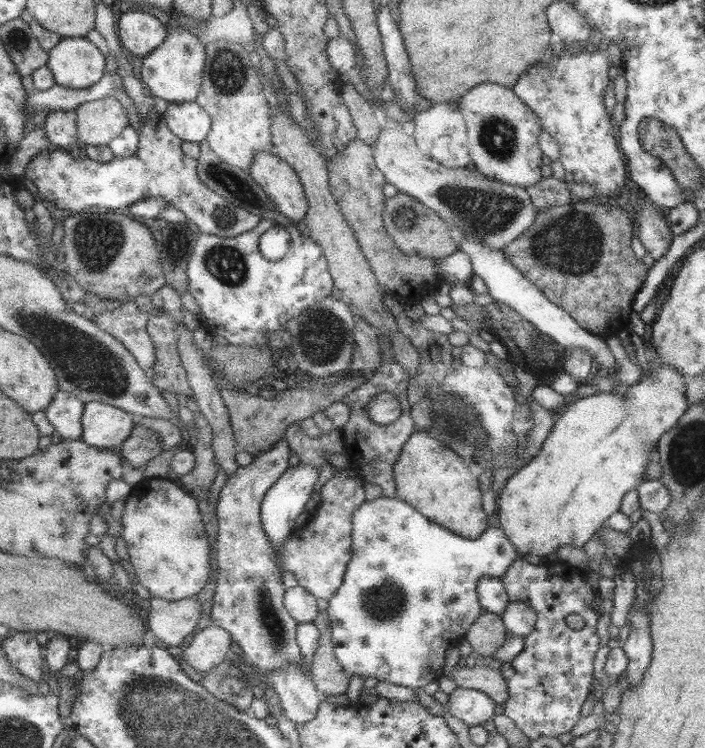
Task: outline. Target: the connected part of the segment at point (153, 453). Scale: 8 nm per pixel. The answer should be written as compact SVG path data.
M137 424L133 436L118 450L126 463L141 469L141 466L147 465L150 460L166 454L162 438L160 434Z

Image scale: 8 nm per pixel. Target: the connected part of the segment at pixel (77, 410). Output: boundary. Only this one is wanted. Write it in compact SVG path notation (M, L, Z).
M61 390L51 408L46 411L63 440L83 440L83 417L87 403Z

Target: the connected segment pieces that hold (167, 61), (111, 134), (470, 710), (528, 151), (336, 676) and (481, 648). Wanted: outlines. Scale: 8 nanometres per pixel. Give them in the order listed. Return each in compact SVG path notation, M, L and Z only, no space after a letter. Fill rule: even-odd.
M172 25L165 45L143 60L141 75L151 96L158 96L169 102L196 101L202 92L208 66L209 54L205 44L194 31Z
M113 96L78 107L81 141L94 146L109 145L130 131L130 118L124 104Z
M460 687L450 695L447 707L470 726L482 725L498 714L498 703L485 692Z
M482 84L466 94L462 108L471 136L474 163L488 177L504 184L528 188L538 183L538 158L542 158L538 136L542 121L532 108L511 88L502 84Z
M324 604L315 623L320 627L322 638L316 662L312 667L312 676L324 695L340 696L340 694L346 694L353 675L345 670L344 665L336 656L332 621L326 604Z
M484 608L474 628L467 634L467 640L474 647L474 655L482 662L494 658L506 640L506 628L502 615Z

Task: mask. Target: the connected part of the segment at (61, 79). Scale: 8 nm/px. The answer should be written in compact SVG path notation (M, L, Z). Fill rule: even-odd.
M65 37L61 44L51 51L48 65L57 76L58 84L77 89L89 89L106 76L106 59L101 48L87 37Z

